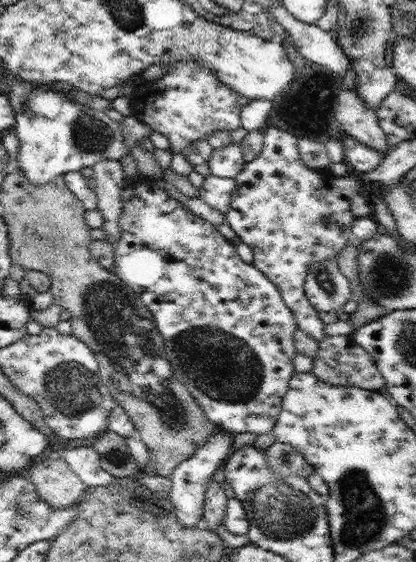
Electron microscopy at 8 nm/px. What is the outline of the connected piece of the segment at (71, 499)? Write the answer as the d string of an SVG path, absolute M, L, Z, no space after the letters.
M60 454L41 457L33 463L27 474L38 496L52 508L74 506L88 488Z

